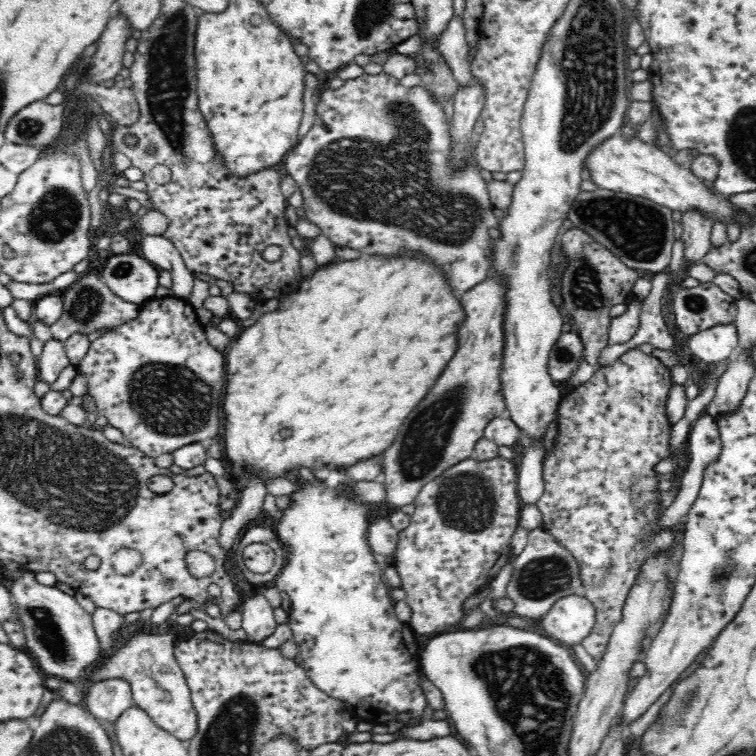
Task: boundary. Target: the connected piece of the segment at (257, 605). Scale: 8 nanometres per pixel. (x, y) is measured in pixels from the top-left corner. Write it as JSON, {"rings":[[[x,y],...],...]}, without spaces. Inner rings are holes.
{"rings":[[[256,595],[241,604],[241,628],[245,630],[246,641],[262,645],[262,642],[272,636],[277,627],[273,614],[274,608],[264,595]]]}

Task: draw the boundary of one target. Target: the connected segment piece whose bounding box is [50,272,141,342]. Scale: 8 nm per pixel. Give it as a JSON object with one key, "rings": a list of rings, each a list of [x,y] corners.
{"rings":[[[86,272],[66,290],[60,293],[63,298],[63,313],[62,316],[50,325],[53,338],[65,342],[74,334],[82,334],[87,336],[95,331],[106,330],[103,334],[112,332],[113,328],[118,328],[131,320],[134,320],[139,315],[141,305],[132,304],[124,301],[116,296],[106,283],[97,275]]]}

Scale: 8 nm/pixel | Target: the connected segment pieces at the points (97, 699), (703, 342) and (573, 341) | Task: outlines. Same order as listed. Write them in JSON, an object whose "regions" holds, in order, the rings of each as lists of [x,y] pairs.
{"regions":[[[[123,678],[92,682],[86,688],[84,706],[99,720],[115,722],[133,704],[130,683]]],[[[734,322],[728,324],[716,324],[708,330],[694,334],[688,342],[688,347],[706,363],[717,364],[720,361],[728,361],[732,352],[738,349],[738,329]]],[[[575,328],[563,333],[550,354],[548,373],[555,382],[568,382],[584,357],[584,341]]]]}

